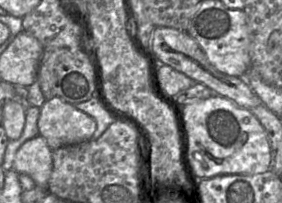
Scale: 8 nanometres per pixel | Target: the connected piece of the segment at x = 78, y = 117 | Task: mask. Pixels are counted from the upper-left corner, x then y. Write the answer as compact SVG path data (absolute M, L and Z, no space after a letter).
M58 97L46 100L40 108L39 135L52 150L91 140L96 121Z

